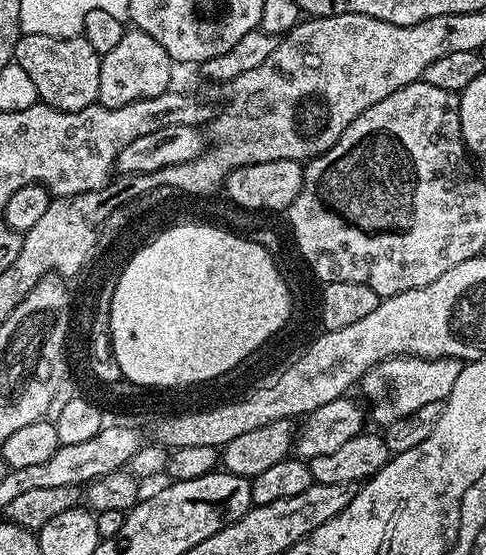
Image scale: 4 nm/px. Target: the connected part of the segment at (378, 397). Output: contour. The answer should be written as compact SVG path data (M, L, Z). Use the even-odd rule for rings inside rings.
M392 356L389 360L378 362L365 376L358 381L358 389L368 399L372 407L372 420L379 426L387 426L414 414L414 410L422 410L422 406L430 406L430 402L443 402L448 399L450 390L454 390L454 382L458 382L461 361L447 356L437 360L427 360L417 356Z

